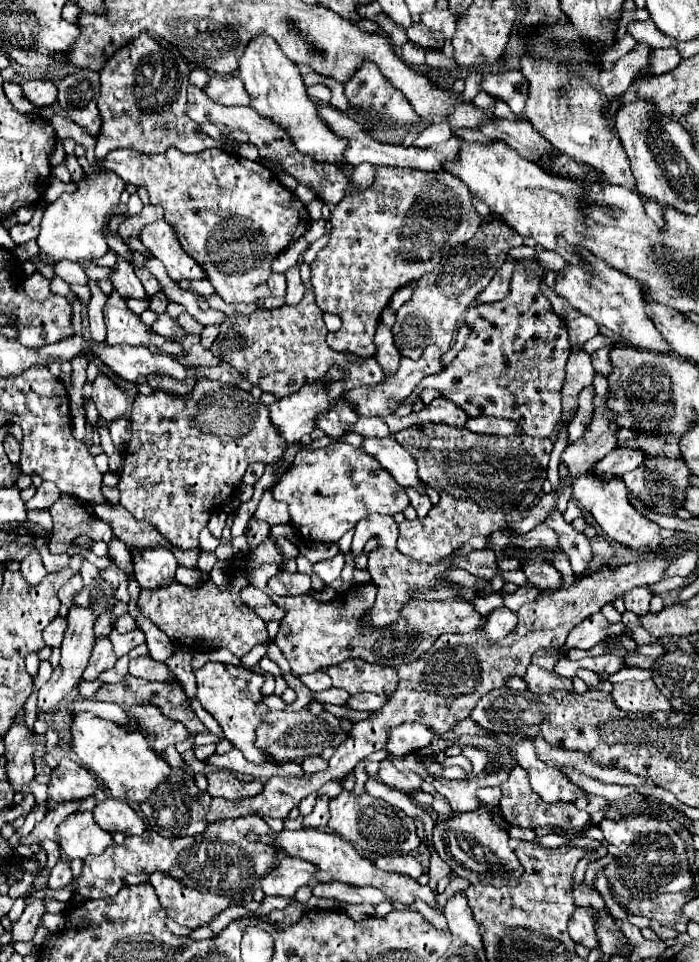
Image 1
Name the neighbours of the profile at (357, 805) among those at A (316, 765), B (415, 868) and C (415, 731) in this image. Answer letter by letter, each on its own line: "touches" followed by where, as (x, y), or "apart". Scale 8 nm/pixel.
A: apart
B: touches (396, 853)
C: apart

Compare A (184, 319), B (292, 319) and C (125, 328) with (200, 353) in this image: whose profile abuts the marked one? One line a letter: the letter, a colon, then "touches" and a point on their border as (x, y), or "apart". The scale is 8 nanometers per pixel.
A: touches (192, 334)
B: touches (214, 355)
C: touches (180, 346)

